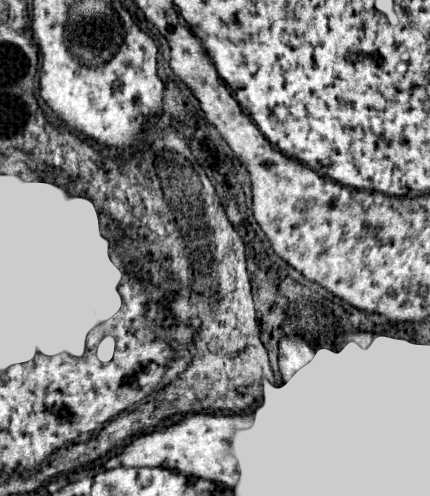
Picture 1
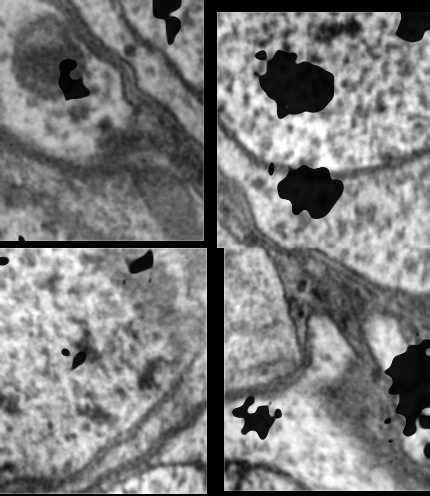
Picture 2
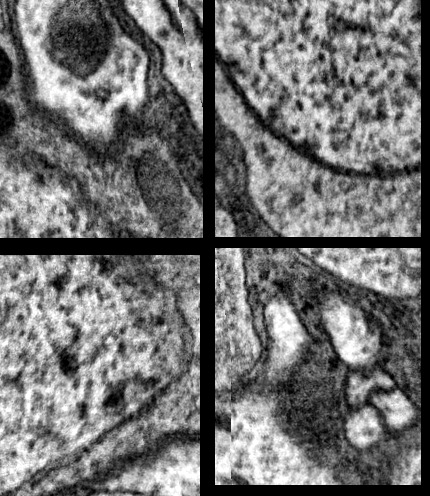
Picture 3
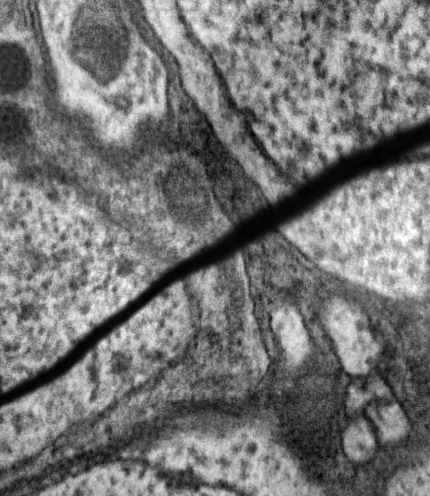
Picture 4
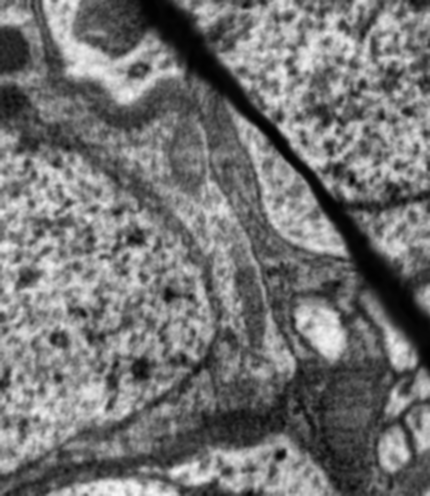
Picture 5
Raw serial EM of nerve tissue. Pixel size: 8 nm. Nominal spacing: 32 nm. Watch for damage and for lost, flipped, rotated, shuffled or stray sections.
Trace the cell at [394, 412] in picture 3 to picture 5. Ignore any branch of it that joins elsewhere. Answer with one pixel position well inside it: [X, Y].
[427, 427]

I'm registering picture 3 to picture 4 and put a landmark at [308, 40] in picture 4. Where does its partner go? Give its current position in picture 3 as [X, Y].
[296, 0]

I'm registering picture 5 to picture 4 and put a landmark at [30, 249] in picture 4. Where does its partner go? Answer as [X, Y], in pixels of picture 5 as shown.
[33, 215]

